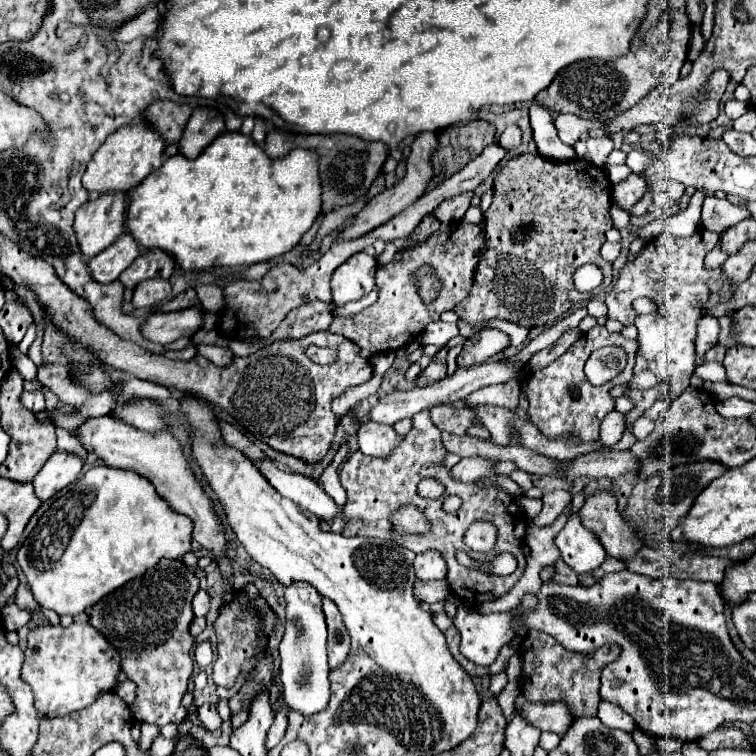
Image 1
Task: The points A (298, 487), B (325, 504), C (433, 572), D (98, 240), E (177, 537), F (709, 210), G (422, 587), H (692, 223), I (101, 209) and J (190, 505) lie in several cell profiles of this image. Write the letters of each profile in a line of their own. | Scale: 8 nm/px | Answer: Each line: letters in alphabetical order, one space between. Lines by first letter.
A B
C
D I
E
F
G
H
J

